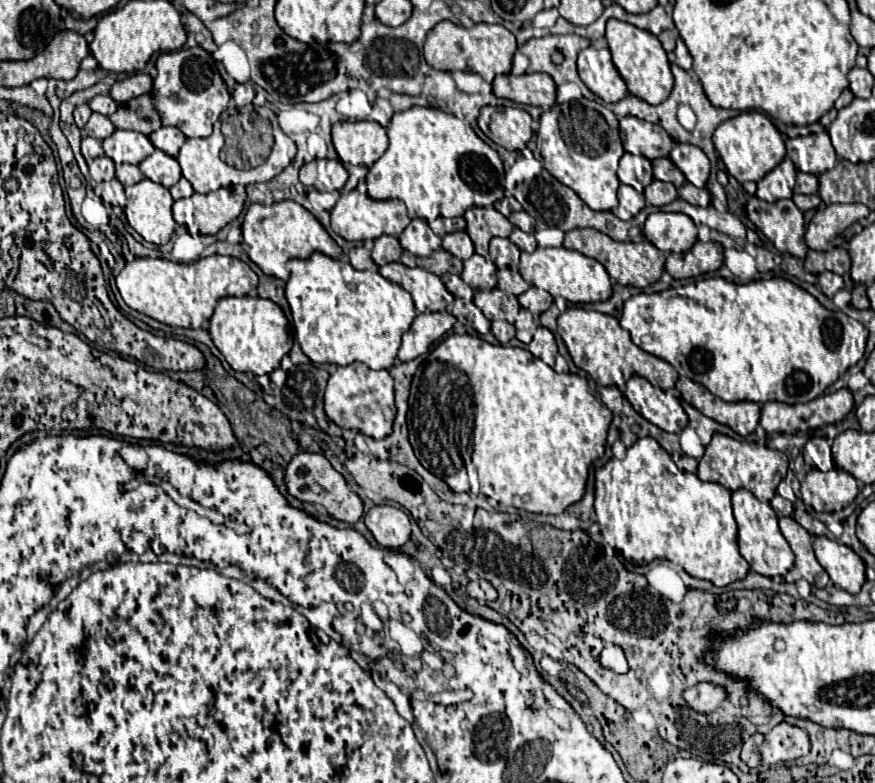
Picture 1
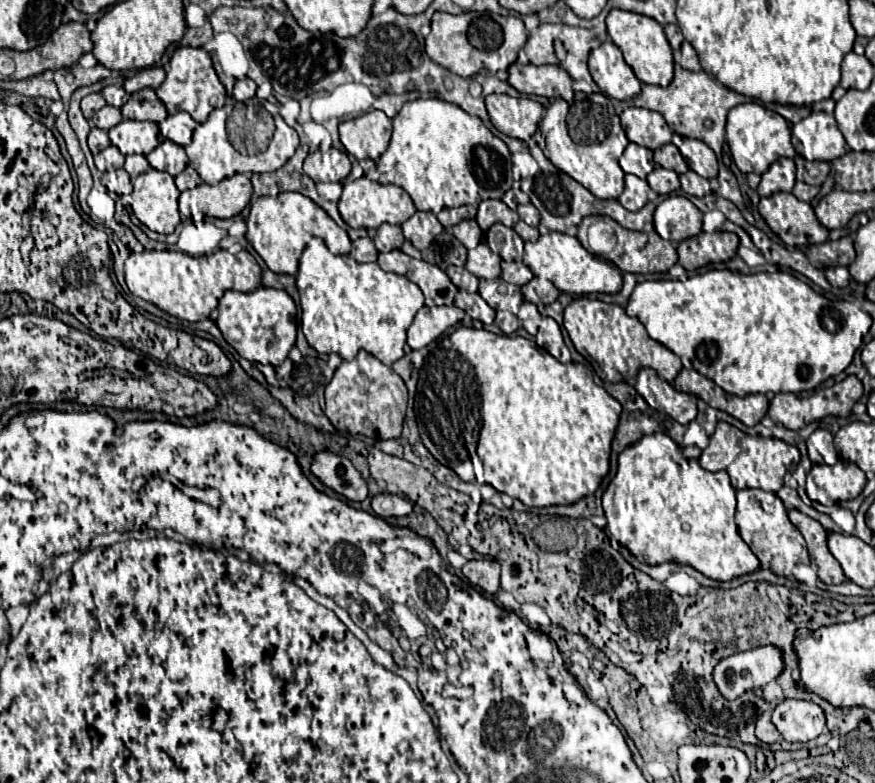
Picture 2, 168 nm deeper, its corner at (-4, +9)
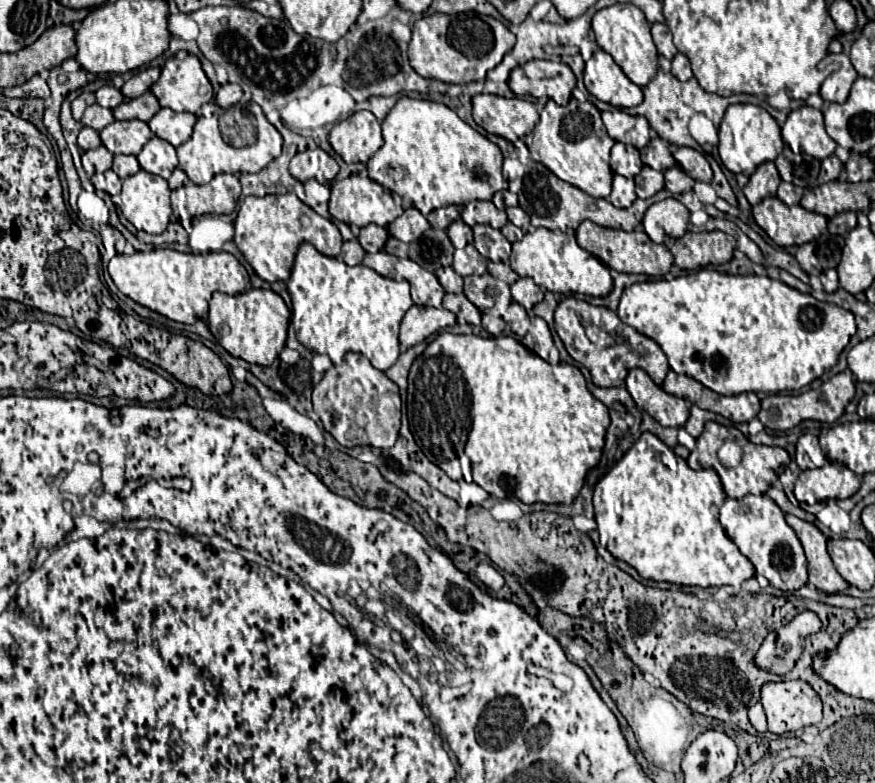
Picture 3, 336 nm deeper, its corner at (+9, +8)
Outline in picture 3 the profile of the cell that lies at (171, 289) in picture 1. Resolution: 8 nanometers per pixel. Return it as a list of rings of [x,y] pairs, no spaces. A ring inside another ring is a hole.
[[[174,249],[136,251],[134,255],[116,255],[108,263],[108,273],[116,287],[132,301],[180,323],[196,323],[208,313],[208,301],[214,291],[238,295],[246,291],[248,271],[230,253],[180,253]]]

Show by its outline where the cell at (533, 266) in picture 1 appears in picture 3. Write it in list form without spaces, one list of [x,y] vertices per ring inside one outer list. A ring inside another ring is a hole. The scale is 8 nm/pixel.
[[[538,227],[534,233],[526,233],[520,241],[512,245],[510,267],[520,277],[530,277],[540,289],[552,293],[580,293],[592,297],[606,297],[612,291],[610,267],[606,267],[598,257],[590,255],[582,247],[578,247],[574,235],[550,231],[546,227]]]

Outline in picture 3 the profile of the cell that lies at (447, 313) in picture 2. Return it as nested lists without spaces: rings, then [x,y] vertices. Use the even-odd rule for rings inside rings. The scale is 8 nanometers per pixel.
[[[412,305],[402,323],[400,323],[400,343],[404,347],[414,347],[434,335],[444,327],[452,327],[456,323],[456,315],[448,309],[434,309],[434,307],[418,307]]]

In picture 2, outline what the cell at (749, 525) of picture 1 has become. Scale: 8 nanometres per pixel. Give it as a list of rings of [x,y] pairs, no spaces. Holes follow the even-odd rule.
[[[743,488],[737,490],[737,514],[735,522],[739,526],[739,534],[751,552],[759,558],[763,568],[773,570],[775,574],[791,576],[791,568],[795,564],[809,564],[809,554],[805,548],[805,540],[801,532],[789,522],[787,510],[777,494],[765,492],[759,488]]]

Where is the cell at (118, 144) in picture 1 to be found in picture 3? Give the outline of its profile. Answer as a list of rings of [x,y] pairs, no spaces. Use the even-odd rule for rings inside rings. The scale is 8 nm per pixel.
[[[114,121],[100,131],[102,143],[110,153],[138,155],[142,147],[152,139],[152,131],[144,121]]]

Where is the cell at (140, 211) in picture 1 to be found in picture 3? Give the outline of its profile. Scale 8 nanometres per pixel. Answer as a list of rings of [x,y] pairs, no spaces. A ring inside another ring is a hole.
[[[140,169],[122,183],[122,213],[138,229],[146,233],[162,233],[170,221],[170,189],[166,179]]]

